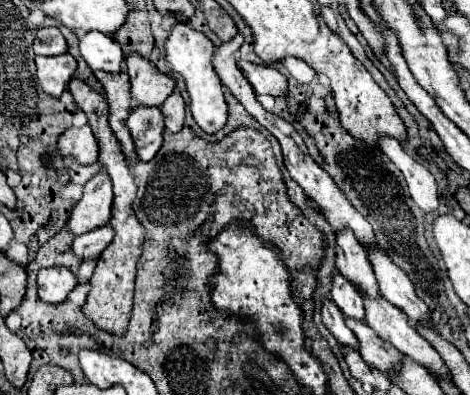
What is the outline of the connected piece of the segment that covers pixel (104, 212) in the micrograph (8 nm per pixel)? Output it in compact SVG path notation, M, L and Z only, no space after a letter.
M97 172L83 188L83 198L73 208L71 218L65 228L73 238L87 234L95 228L101 228L109 222L111 216L111 180L107 172Z

